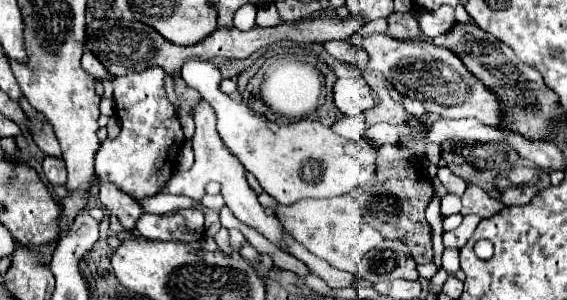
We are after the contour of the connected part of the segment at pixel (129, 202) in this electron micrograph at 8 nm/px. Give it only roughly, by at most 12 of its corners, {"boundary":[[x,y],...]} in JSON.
{"boundary":[[114,183],[100,185],[100,201],[126,231],[142,215],[138,201]]}

